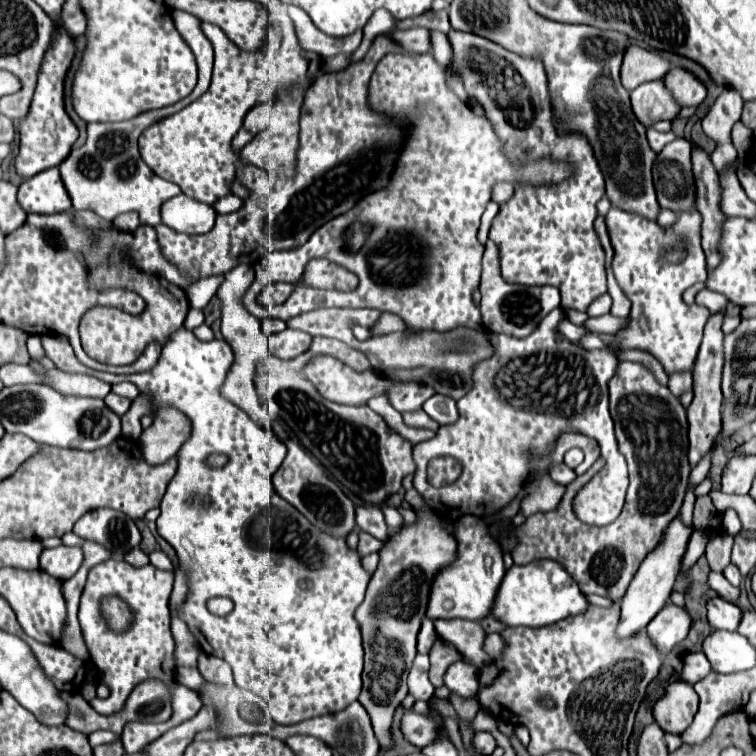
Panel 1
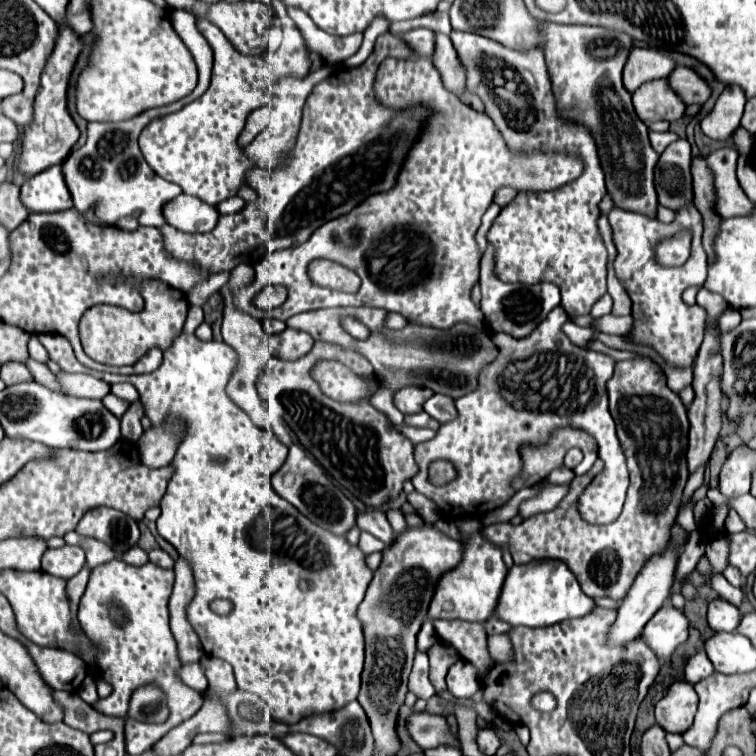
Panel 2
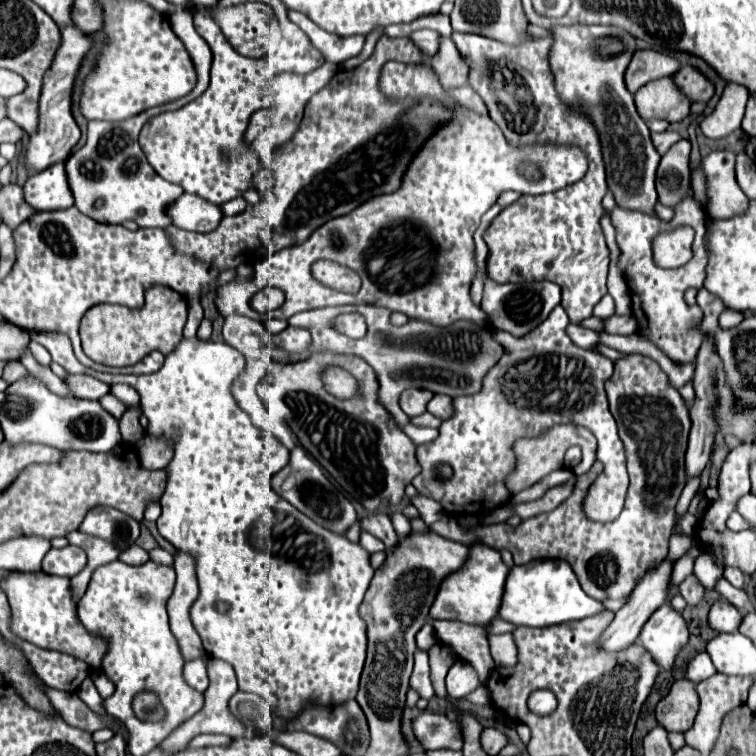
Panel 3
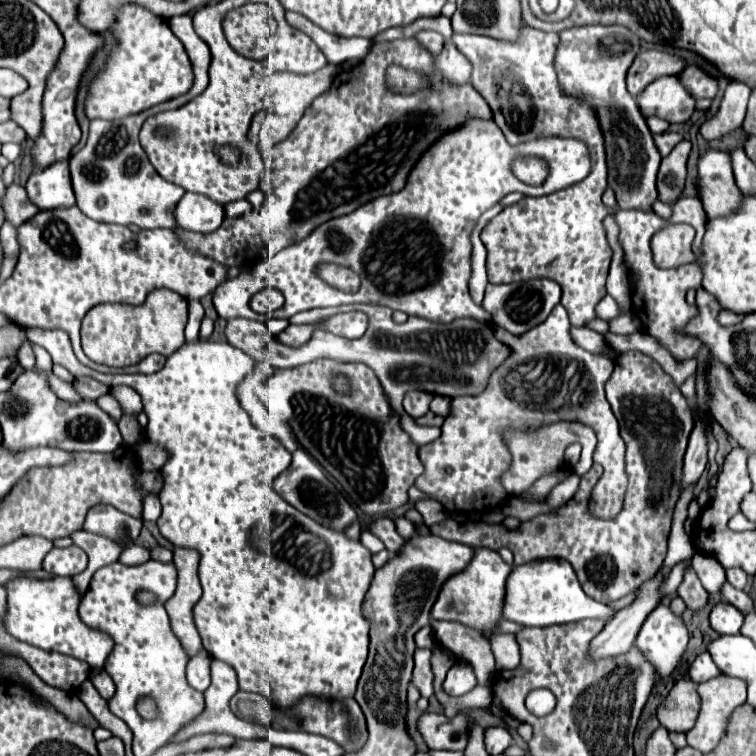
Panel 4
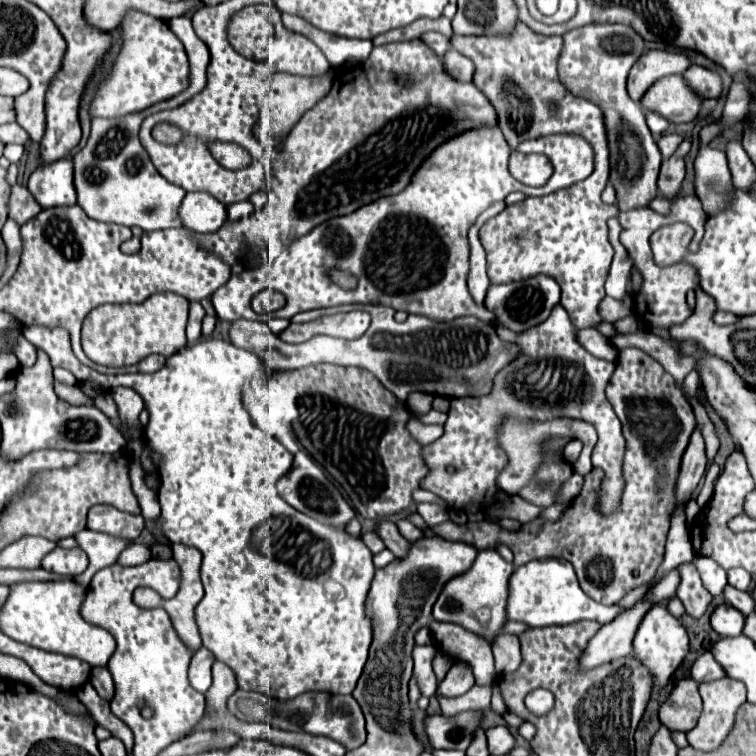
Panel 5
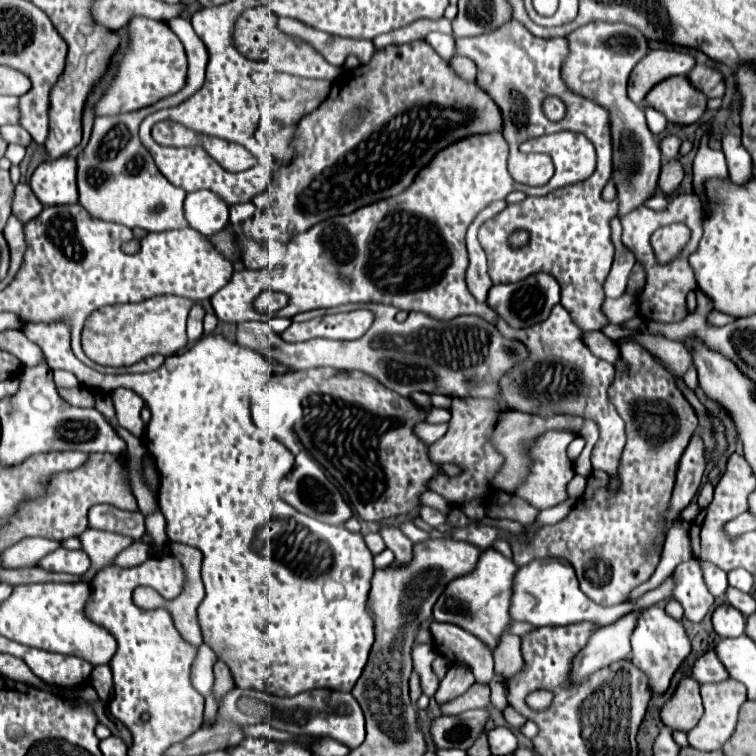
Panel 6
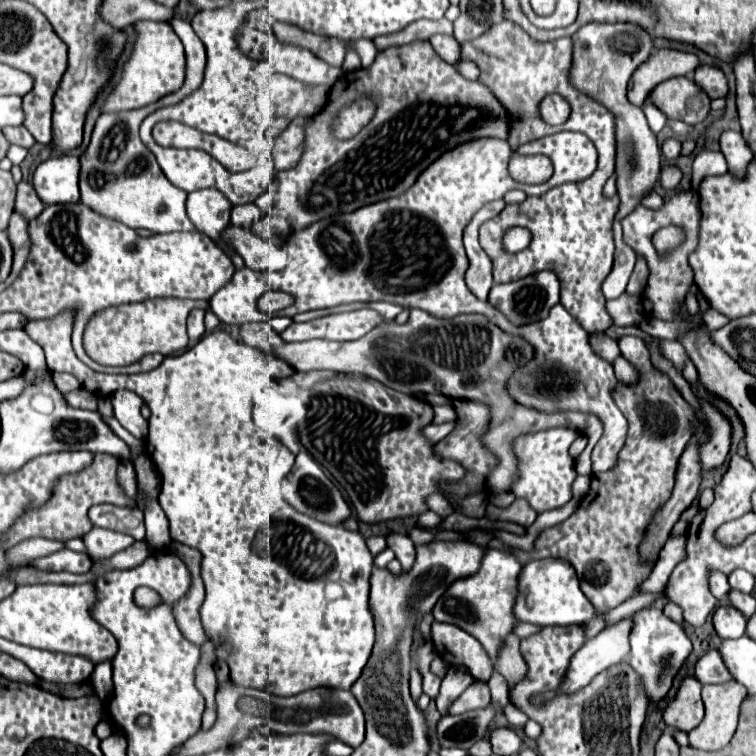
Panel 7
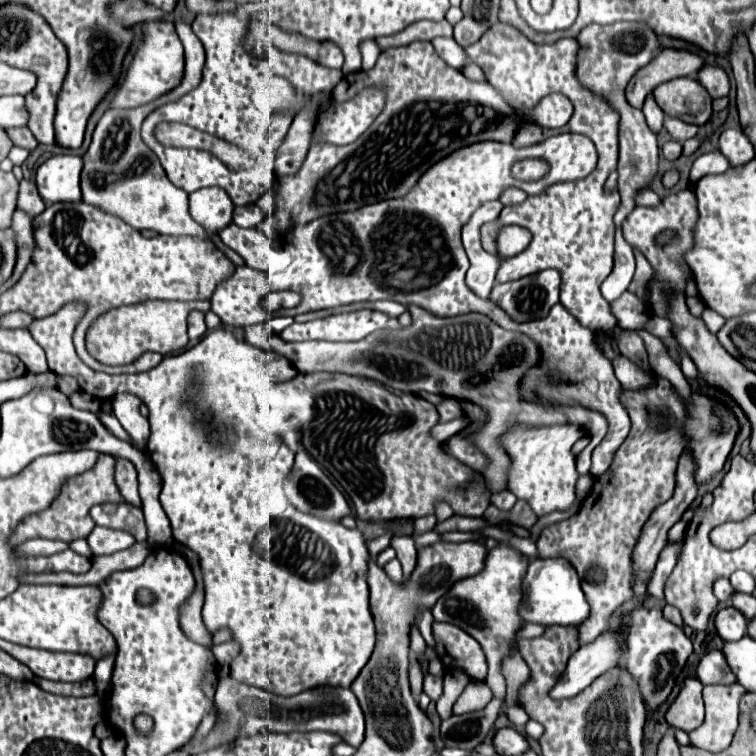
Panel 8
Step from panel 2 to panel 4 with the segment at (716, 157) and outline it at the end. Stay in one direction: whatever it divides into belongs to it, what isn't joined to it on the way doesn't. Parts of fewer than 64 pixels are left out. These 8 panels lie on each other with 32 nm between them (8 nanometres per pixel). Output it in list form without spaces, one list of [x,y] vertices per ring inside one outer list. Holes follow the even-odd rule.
[[[707,151],[698,160],[698,196],[708,218],[724,216],[736,208],[740,190],[732,180],[728,151]]]

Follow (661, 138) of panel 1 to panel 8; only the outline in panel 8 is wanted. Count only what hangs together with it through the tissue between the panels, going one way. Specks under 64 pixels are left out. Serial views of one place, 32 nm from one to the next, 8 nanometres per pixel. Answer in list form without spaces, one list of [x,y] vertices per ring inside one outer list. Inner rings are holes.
[[[670,140],[670,142],[666,142],[666,144],[662,146],[662,154],[664,154],[666,160],[676,160],[676,158],[680,158],[680,154],[682,154],[682,144]]]

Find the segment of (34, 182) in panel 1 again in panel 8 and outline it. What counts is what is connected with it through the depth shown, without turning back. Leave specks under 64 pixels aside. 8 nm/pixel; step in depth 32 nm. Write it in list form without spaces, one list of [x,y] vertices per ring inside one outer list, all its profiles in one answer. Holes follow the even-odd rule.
[[[60,154],[46,160],[36,170],[36,186],[42,200],[48,204],[54,202],[78,202],[80,192],[80,172],[84,160],[72,154]]]

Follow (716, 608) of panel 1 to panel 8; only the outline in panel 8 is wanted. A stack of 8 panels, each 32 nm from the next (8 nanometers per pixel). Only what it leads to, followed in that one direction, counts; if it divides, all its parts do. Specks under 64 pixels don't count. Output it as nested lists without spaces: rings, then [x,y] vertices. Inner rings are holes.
[[[732,606],[718,610],[714,624],[716,624],[716,630],[724,642],[740,640],[748,630],[748,620],[744,618],[742,612],[738,612]]]

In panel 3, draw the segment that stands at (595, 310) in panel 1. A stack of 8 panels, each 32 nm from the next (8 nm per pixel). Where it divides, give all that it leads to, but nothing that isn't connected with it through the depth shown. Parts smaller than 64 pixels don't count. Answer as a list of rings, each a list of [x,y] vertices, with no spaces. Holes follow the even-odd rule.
[[[606,294],[598,304],[596,304],[596,310],[594,310],[594,316],[598,316],[598,318],[602,318],[602,320],[606,320],[606,318],[610,318],[610,316],[614,316],[616,314],[616,306],[614,306],[614,300]]]

